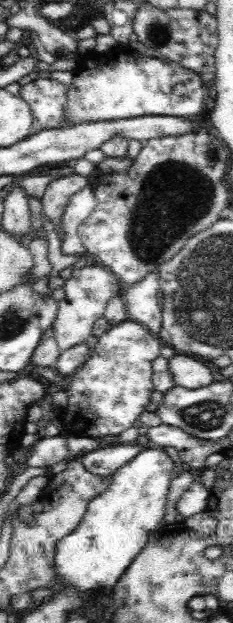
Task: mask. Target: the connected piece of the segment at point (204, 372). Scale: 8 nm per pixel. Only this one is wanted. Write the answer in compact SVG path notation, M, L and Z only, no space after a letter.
M177 353L168 359L168 370L174 386L196 390L208 386L213 379L215 367L197 356Z

